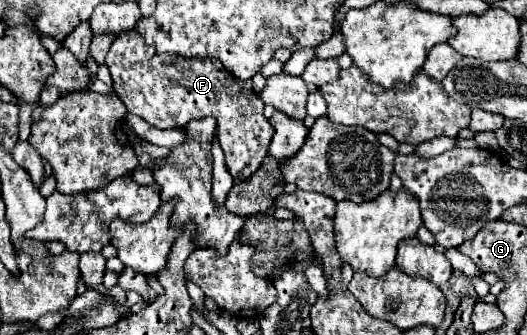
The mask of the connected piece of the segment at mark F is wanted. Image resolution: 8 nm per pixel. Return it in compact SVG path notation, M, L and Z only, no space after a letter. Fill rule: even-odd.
M126 31L114 39L106 55L106 65L114 79L114 91L118 91L130 113L136 113L156 129L186 127L192 119L212 115L217 121L215 135L232 177L242 181L258 171L268 153L274 127L262 113L264 103L258 93L242 89L218 59L184 59L170 53L156 55L154 47L144 45L144 39L136 31Z

